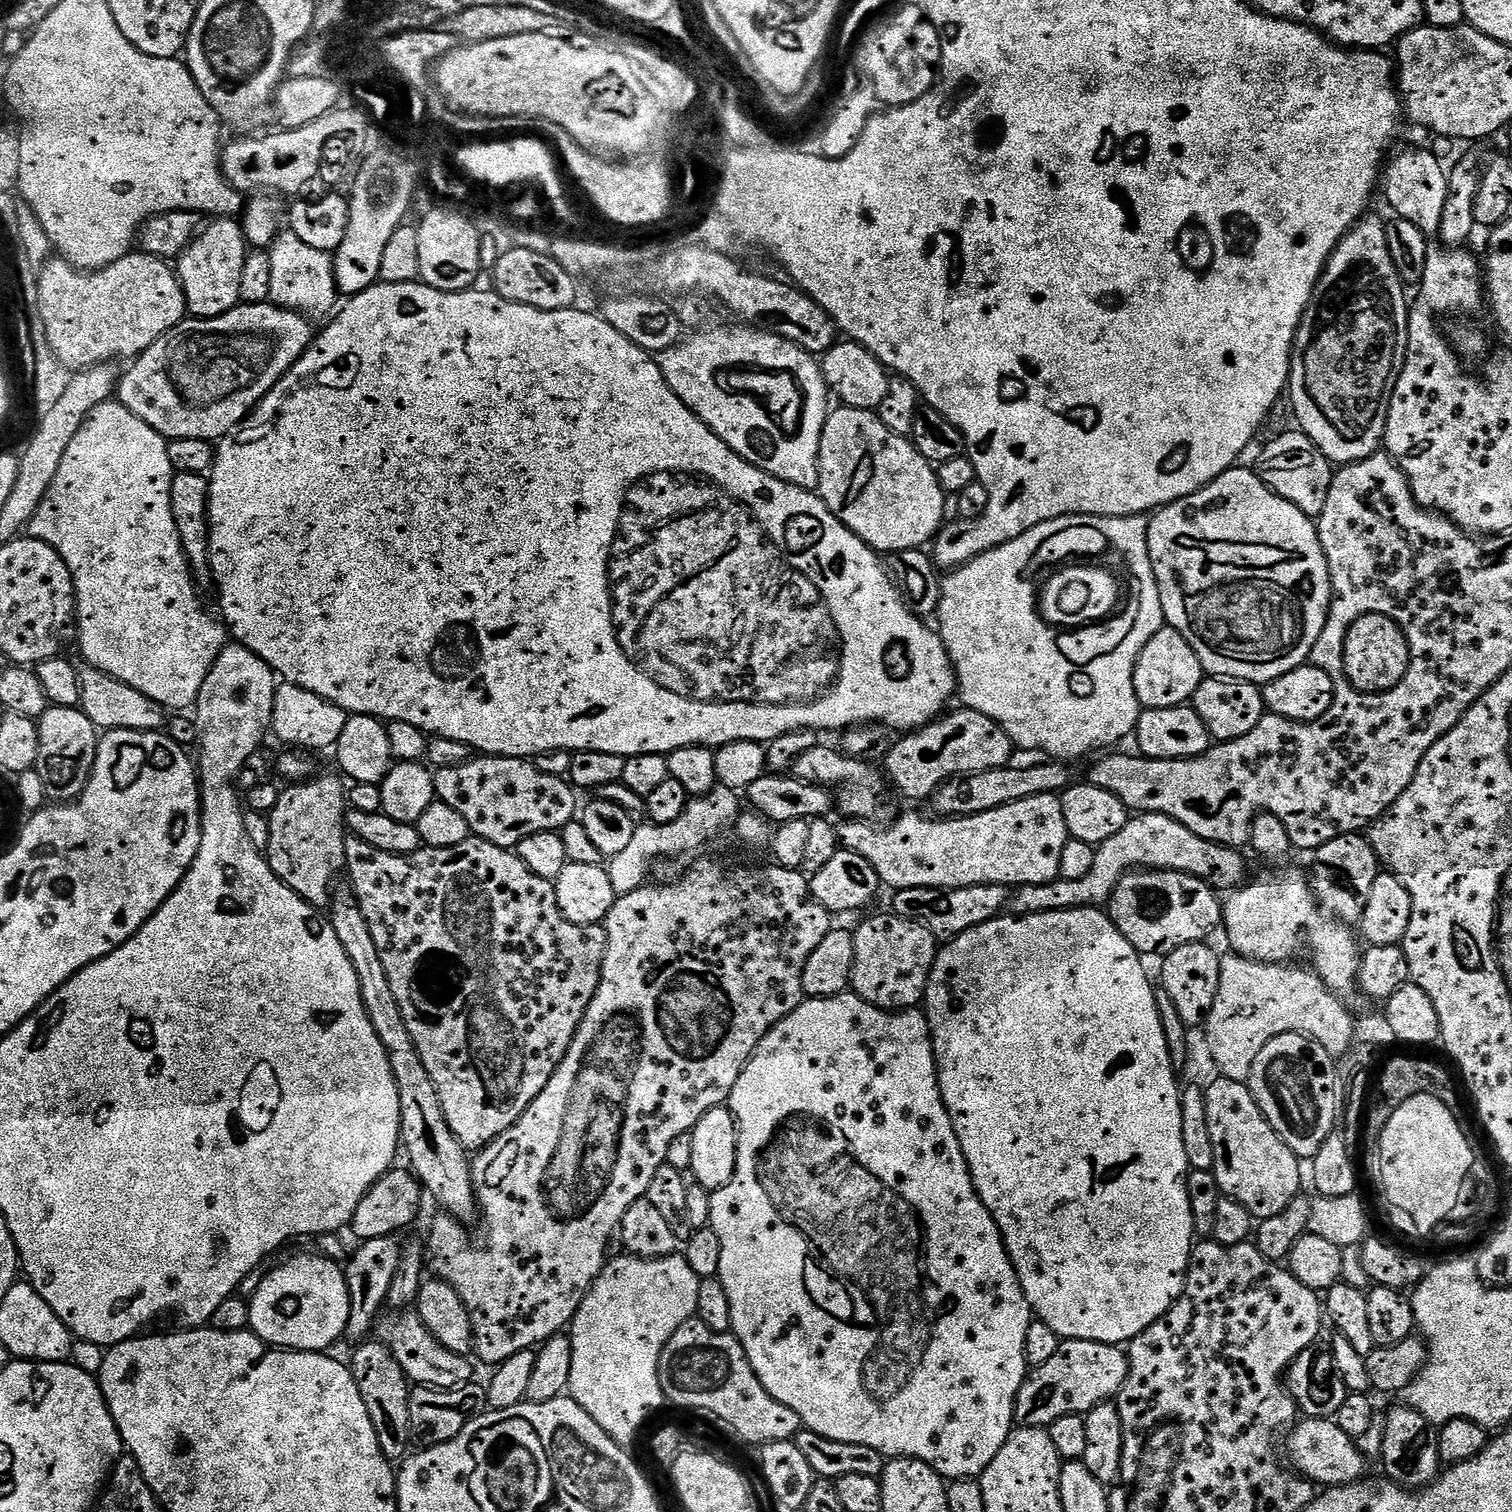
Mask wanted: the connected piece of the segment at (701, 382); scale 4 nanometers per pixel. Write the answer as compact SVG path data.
M756 326L724 327L693 331L673 348L659 353L658 363L664 381L710 431L718 434L718 438L722 438L722 442L726 442L726 446L733 448L746 462L787 484L819 489L820 443L822 430L828 421L830 393L828 383L820 373L817 357L794 342Z

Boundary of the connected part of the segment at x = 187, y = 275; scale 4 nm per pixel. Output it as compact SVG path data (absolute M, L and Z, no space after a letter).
M216 218L209 224L174 264L187 311L202 320L226 314L240 303L242 262L249 254L243 230L235 219Z

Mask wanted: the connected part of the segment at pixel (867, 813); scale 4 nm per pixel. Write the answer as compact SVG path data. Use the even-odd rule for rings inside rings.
M819 744L794 759L790 770L797 779L809 781L811 784L820 784L827 788L838 786L836 806L838 810L840 808L843 817L882 822L885 821L883 819L886 816L891 817L893 815L887 798L882 795L886 786L888 787L888 782L883 771L870 764L873 763L859 757L849 757L839 749L836 751L826 747L826 744Z

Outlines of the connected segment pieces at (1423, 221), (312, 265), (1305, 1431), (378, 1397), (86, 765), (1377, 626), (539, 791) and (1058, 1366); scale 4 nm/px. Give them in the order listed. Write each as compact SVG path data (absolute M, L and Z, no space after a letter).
M1408 148L1390 160L1382 172L1382 192L1384 188L1384 196L1393 208L1393 213L1406 218L1406 222L1414 222L1414 226L1418 226L1418 230L1422 230L1425 236L1435 237L1440 230L1442 206L1446 203L1448 193L1446 168L1440 165L1434 153L1424 148Z
M290 230L281 231L267 249L267 253L270 258L268 298L271 303L279 308L288 308L292 312L305 314L328 311L331 313L337 307L336 275L332 265L333 257L329 253L314 250L314 246L306 246L306 242L302 242L302 238L298 238L298 234Z
M1304 1418L1299 1421L1287 1433L1286 1441L1288 1440L1288 1456L1291 1467L1295 1469L1299 1475L1315 1482L1320 1486L1339 1486L1342 1484L1356 1484L1359 1480L1365 1479L1370 1460L1360 1452L1357 1441L1350 1438L1350 1434L1338 1430L1335 1419L1331 1420L1313 1420Z
M361 1343L361 1348L353 1354L352 1360L350 1359L354 1382L358 1382L358 1394L362 1394L362 1402L366 1402L366 1410L370 1414L370 1422L374 1422L378 1446L382 1446L384 1457L393 1462L400 1462L409 1455L408 1443L413 1443L414 1440L408 1405L410 1381L402 1366L398 1366L398 1358L394 1358L387 1344L366 1343Z
M49 706L38 721L38 758L35 771L46 786L48 800L71 802L86 790L96 761L98 730L79 706L58 708Z
M1372 613L1356 619L1347 632L1341 667L1343 675L1359 692L1383 693L1389 692L1405 677L1411 657L1408 639L1401 628L1388 616Z
M476 754L469 758L465 764L435 769L434 775L436 777L436 799L441 800L446 806L454 806L454 810L458 810L458 814L462 814L462 818L466 818L469 833L473 837L485 840L486 842L494 842L494 846L502 846L509 850L515 849L516 844L522 842L522 838L530 838L530 834L559 832L561 828L565 828L571 820L577 819L578 816L578 804L576 808L577 789L563 776L542 774L542 770L538 770L535 762L528 758L519 760L513 756L485 756L483 754Z
M1066 1340L1058 1346L1054 1358L1032 1368L1016 1395L1017 1425L1047 1429L1063 1416L1084 1416L1094 1406L1120 1395L1128 1377L1128 1354L1121 1345Z

